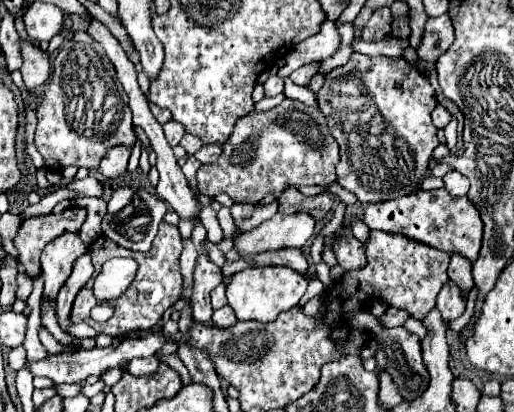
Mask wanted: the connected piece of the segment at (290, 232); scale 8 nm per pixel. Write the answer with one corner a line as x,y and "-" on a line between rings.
276,213
272,219
260,223
256,229
242,233
234,241
234,249
242,257
286,247
300,249
312,237
312,233
314,233
314,219
310,215

